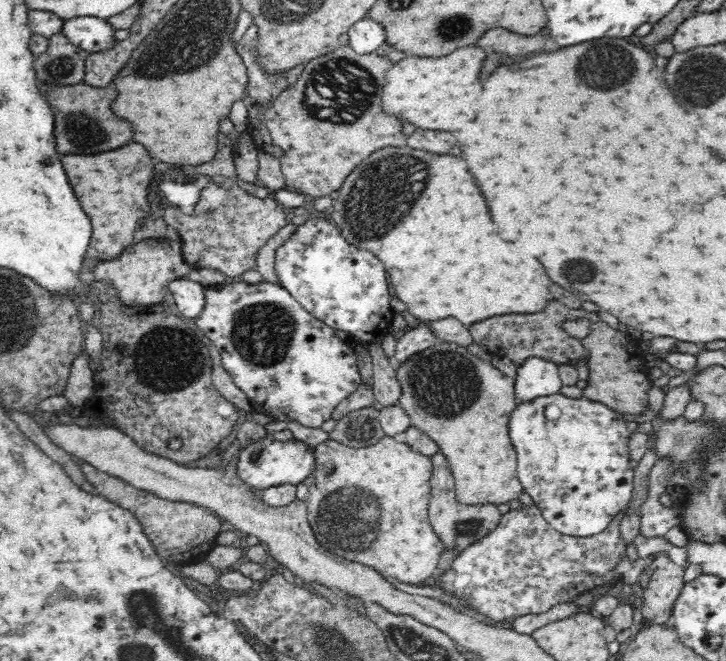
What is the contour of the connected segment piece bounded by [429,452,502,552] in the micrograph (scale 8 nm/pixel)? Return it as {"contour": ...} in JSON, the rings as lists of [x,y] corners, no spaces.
{"contour":[[[437,453],[430,457],[432,459],[432,476],[429,480],[431,486],[430,524],[434,532],[440,537],[443,549],[452,548],[460,552],[474,541],[489,535],[499,524],[502,514],[495,504],[466,505],[458,502],[455,493],[455,480],[448,466],[446,457]]]}

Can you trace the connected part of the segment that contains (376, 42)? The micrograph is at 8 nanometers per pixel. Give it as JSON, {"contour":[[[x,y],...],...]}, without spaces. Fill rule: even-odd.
{"contour":[[[366,16],[350,27],[347,36],[354,51],[358,54],[368,54],[375,52],[374,50],[385,42],[386,31],[382,24]]]}

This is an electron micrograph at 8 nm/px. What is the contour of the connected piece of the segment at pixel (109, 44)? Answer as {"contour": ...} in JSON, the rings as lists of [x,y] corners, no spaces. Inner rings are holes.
{"contour":[[[93,16],[74,17],[65,20],[62,25],[63,35],[88,53],[111,49],[117,41],[114,31],[108,21]]]}

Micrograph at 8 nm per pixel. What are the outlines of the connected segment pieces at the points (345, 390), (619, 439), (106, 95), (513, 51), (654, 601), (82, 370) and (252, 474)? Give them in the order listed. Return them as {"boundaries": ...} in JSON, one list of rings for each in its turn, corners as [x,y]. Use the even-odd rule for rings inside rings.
{"boundaries":[[[[237,279],[232,284],[222,284],[218,287],[208,288],[205,291],[205,308],[196,318],[198,328],[204,332],[204,338],[212,344],[220,353],[222,366],[232,377],[234,384],[254,403],[256,410],[265,412],[275,421],[298,422],[304,427],[321,428],[323,423],[332,418],[334,407],[349,394],[352,394],[361,383],[359,362],[357,353],[348,344],[340,340],[335,334],[334,329],[327,326],[322,320],[311,316],[280,284],[272,284],[263,281],[259,284],[248,284],[241,279]]],[[[562,393],[539,396],[538,398],[518,403],[509,419],[509,436],[514,445],[517,457],[517,477],[523,487],[540,509],[544,518],[551,527],[565,535],[589,537],[605,531],[606,527],[612,522],[614,516],[624,510],[631,501],[634,486],[634,469],[630,466],[630,454],[628,453],[628,441],[630,440],[630,430],[628,430],[627,416],[622,412],[617,412],[604,403],[595,400],[582,398],[570,398]]],[[[84,82],[74,85],[54,84],[50,85],[48,93],[42,95],[54,113],[54,122],[56,122],[54,136],[56,136],[60,154],[90,154],[90,142],[94,140],[94,136],[90,138],[90,134],[98,134],[100,138],[104,138],[100,144],[92,146],[92,152],[108,152],[108,150],[126,146],[134,136],[132,134],[134,126],[118,117],[112,109],[112,104],[118,96],[114,86],[100,88]]],[[[494,28],[488,30],[476,44],[482,50],[494,50],[494,52],[506,52],[510,56],[522,56],[528,54],[530,50],[538,50],[544,44],[546,36],[536,34],[536,36],[520,36],[504,28]]],[[[657,555],[653,562],[644,570],[642,574],[650,574],[650,579],[646,588],[643,589],[642,615],[652,624],[663,624],[673,614],[673,606],[678,595],[682,592],[684,584],[684,565],[673,563],[665,555]]],[[[81,352],[74,358],[63,395],[74,406],[80,407],[86,400],[92,398],[92,394],[94,394],[94,372],[89,359]]],[[[271,436],[262,437],[258,442],[248,444],[236,457],[238,477],[248,483],[248,486],[259,490],[281,484],[298,485],[315,472],[314,447],[296,437],[285,442],[272,439]]]]}

